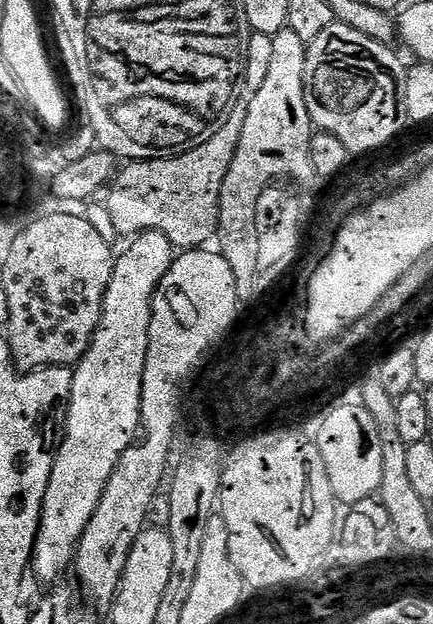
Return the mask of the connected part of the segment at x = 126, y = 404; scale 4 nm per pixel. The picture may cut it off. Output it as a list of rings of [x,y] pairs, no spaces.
[[[140,232],[128,244],[131,245],[115,257],[113,274],[105,290],[101,318],[91,344],[87,347],[87,353],[73,368],[73,386],[71,401],[67,407],[67,419],[61,429],[53,470],[49,474],[49,486],[45,490],[39,532],[35,536],[35,549],[31,551],[29,568],[39,580],[55,580],[66,568],[72,567],[79,539],[89,526],[105,494],[105,486],[119,464],[123,451],[136,443],[135,431],[138,433],[141,428],[143,371],[149,350],[151,303],[161,278],[165,278],[169,266],[175,261],[177,249],[169,242],[169,238],[165,238],[165,234],[160,232]]]

